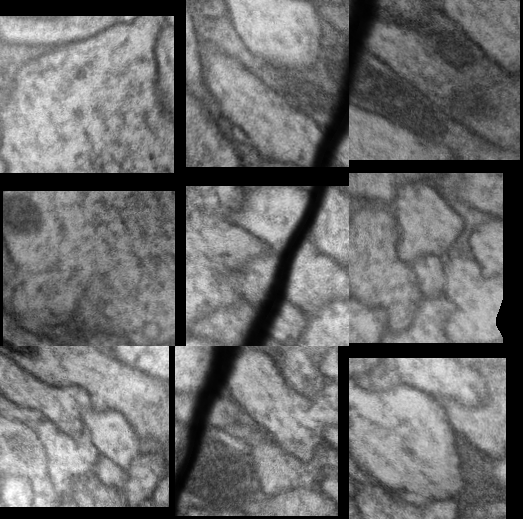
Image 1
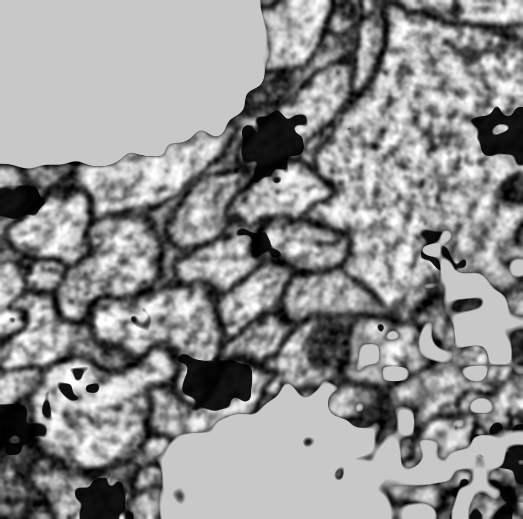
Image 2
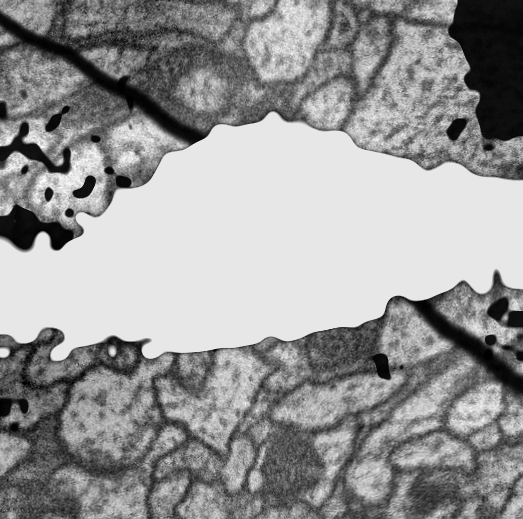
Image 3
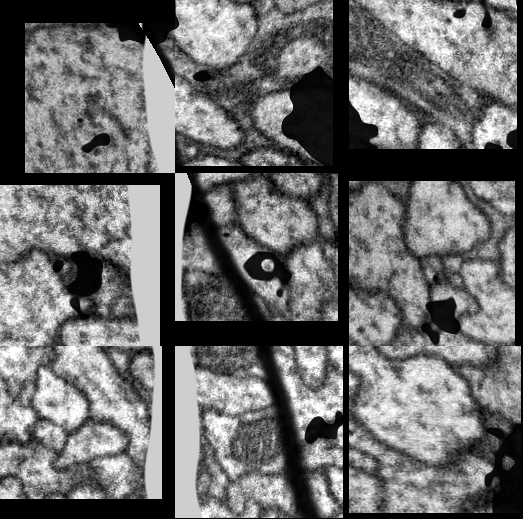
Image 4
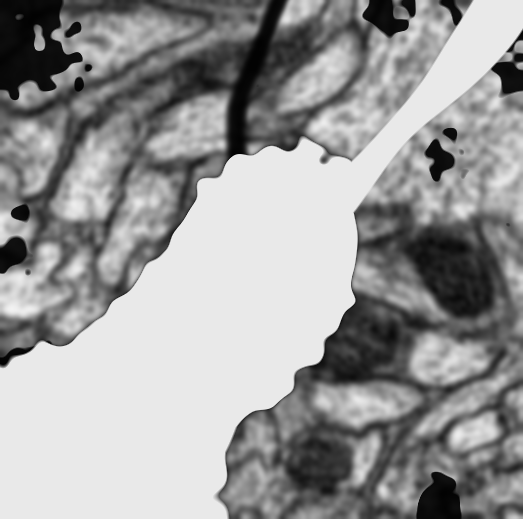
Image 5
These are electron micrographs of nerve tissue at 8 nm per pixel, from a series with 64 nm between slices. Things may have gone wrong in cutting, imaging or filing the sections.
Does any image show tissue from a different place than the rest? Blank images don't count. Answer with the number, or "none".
none

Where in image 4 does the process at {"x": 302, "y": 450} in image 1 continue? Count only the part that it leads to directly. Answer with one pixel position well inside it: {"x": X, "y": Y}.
{"x": 301, "y": 415}

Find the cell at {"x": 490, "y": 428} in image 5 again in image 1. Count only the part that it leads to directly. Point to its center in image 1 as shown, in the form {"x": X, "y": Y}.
{"x": 112, "y": 435}

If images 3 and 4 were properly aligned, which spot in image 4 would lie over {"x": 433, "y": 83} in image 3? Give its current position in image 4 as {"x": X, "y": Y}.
{"x": 107, "y": 92}

